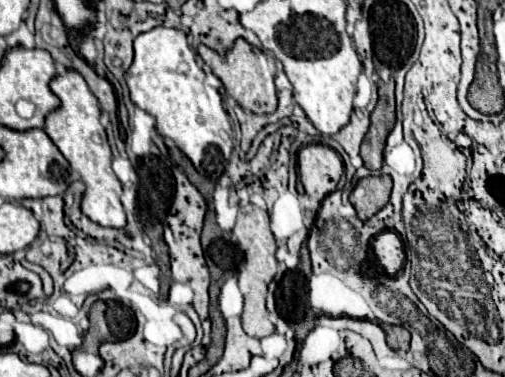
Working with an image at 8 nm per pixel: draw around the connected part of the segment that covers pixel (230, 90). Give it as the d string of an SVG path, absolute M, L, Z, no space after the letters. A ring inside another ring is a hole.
M239 38L239 40L235 40L231 52L223 54L223 56L203 44L197 48L197 52L203 58L203 62L213 70L213 74L223 82L227 94L231 98L235 98L241 108L245 108L253 114L273 114L277 110L277 88L273 84L275 64L261 50L255 52L247 40Z

